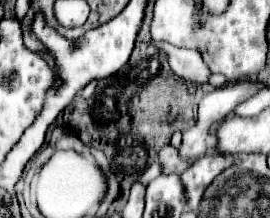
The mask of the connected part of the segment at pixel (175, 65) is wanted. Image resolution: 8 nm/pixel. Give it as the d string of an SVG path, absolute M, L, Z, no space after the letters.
M152 40L152 44L166 54L168 64L170 64L170 68L176 76L188 78L188 80L198 82L198 84L206 84L206 80L210 76L210 70L206 68L206 64L202 62L202 56L196 50L174 48L166 42L156 42L156 40Z

